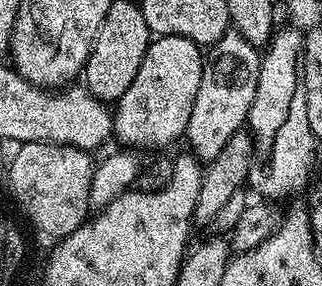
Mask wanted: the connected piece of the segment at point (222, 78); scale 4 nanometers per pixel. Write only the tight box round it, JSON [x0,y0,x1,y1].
[184,30,261,161]

